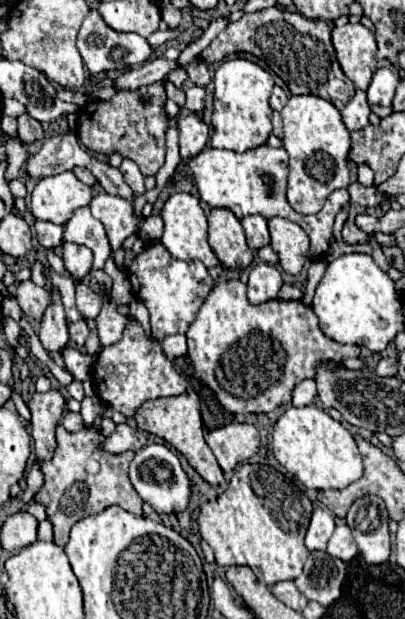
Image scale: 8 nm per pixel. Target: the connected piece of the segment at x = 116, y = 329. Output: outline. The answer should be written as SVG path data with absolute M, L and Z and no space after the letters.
M107 296L103 300L103 308L101 308L99 316L95 318L95 322L97 322L97 332L99 332L101 344L111 346L121 340L121 336L129 324L129 316L121 314L117 310L117 304Z

